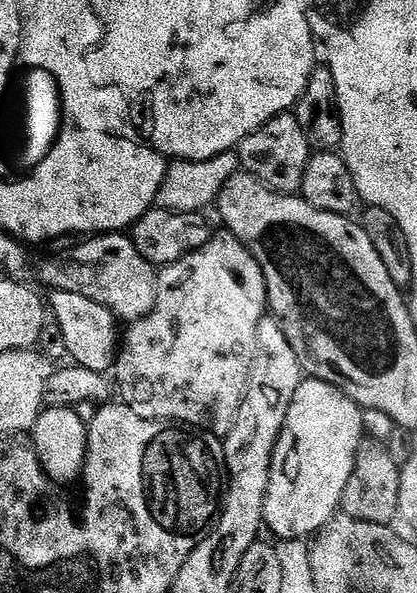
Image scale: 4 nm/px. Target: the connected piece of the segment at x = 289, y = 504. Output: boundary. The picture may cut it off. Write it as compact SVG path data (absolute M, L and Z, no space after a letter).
M304 379L299 382L294 393L296 401L292 401L288 407L288 415L284 419L272 455L262 512L265 528L270 528L275 533L275 538L284 541L309 538L319 529L323 529L339 512L356 457L350 457L350 453L346 453L348 457L342 463L324 461L324 455L328 455L328 437L324 449L328 415L324 417L324 413L328 413L326 407L332 407L330 413L346 409L346 413L350 413L354 419L354 413L360 408L344 407L344 401L353 403L354 398L326 381Z

